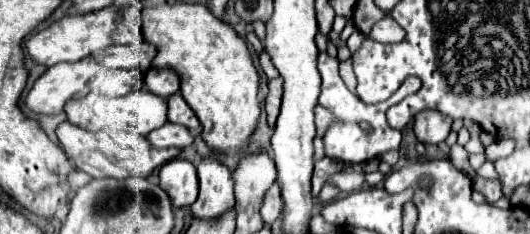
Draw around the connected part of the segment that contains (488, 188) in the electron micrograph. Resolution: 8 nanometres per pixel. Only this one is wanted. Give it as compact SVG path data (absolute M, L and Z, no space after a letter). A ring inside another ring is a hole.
M475 176L475 190L485 196L487 204L495 204L501 198L501 184L499 182L485 182L483 178Z

